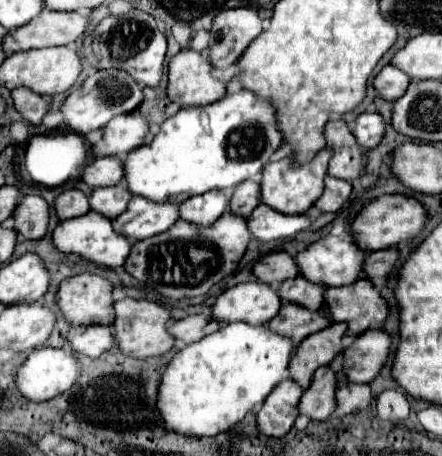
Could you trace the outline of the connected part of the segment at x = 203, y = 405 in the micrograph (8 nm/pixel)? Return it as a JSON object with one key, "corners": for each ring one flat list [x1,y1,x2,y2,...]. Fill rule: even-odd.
{"corners":[[230,323,226,327,220,327,216,333,186,345,184,349,174,353,158,383,156,401,164,429,190,437,216,437,218,433,232,429,238,421,244,419,248,411,260,409,262,401,270,395,278,381,290,378,288,363,292,353,294,345,286,337,270,331,266,325,254,327,248,323]]}

